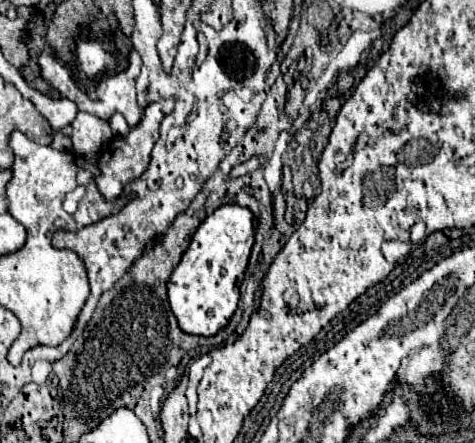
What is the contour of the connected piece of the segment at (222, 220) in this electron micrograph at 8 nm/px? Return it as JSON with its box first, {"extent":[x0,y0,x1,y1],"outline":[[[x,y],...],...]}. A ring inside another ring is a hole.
{"extent":[167,204,255,336],"outline":[[[227,204],[203,220],[167,282],[169,304],[183,332],[195,336],[215,336],[229,324],[239,304],[239,286],[253,242],[255,216],[249,208]]]}

